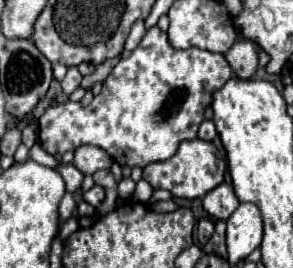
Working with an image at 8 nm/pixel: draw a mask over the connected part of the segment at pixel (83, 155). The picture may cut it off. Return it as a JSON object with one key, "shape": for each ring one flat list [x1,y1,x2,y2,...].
{"shape":[[80,145,74,151,74,165,82,171,82,173,96,173,98,169,108,169,112,165,112,157,108,153,104,153,102,149,94,147,94,145]]}

